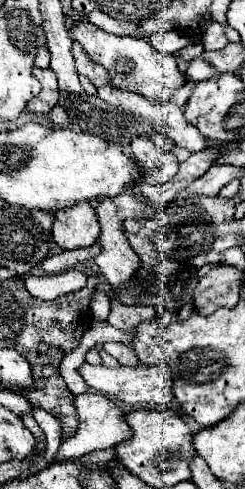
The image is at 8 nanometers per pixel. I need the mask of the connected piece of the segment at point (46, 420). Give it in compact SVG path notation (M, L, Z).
M34 408L34 418L36 418L36 422L40 424L40 428L46 434L48 446L46 446L46 452L44 452L44 460L50 466L54 462L54 454L58 452L60 442L62 442L62 438L60 438L60 424L58 424L58 420L54 420L54 416L44 414L42 408Z

